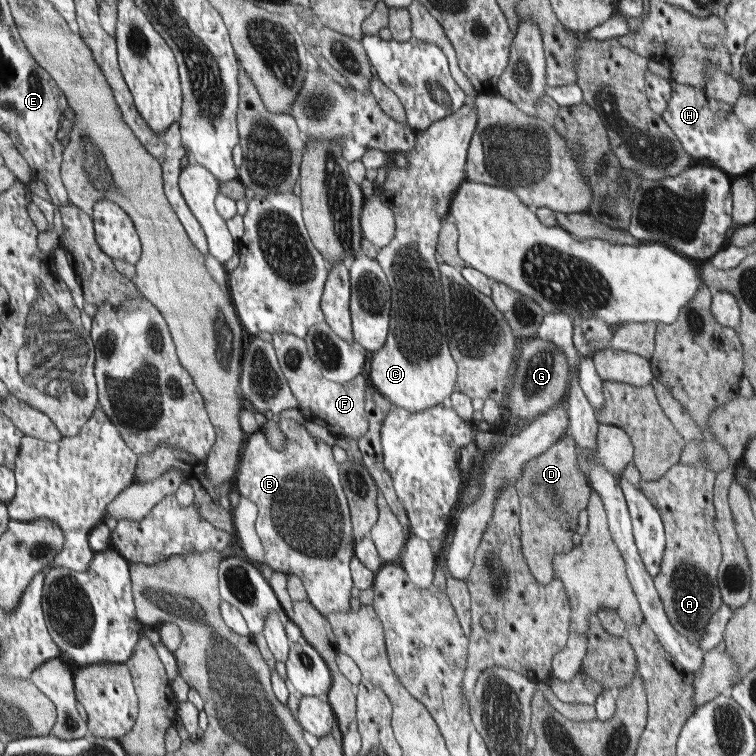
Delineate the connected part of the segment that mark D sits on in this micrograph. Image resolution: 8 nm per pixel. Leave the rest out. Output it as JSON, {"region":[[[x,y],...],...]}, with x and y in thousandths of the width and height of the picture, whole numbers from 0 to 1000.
{"region":[[[758,577],[741,578],[722,598],[692,616],[690,630],[681,635],[689,660],[689,722],[712,770],[725,774],[733,762],[733,737],[759,724],[757,706],[765,698],[765,679],[776,672],[784,652],[778,635],[765,619],[763,587]]]}

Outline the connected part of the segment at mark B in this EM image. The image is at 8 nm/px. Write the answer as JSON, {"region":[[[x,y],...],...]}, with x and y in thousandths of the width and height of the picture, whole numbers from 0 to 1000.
{"region":[[[386,554],[368,560],[380,579],[377,593],[365,595],[351,581],[333,575],[308,634],[311,644],[340,667],[337,700],[349,726],[349,745],[397,765],[409,796],[426,813],[460,810],[471,712],[450,615],[440,606],[440,591],[415,579],[401,561]]]}

